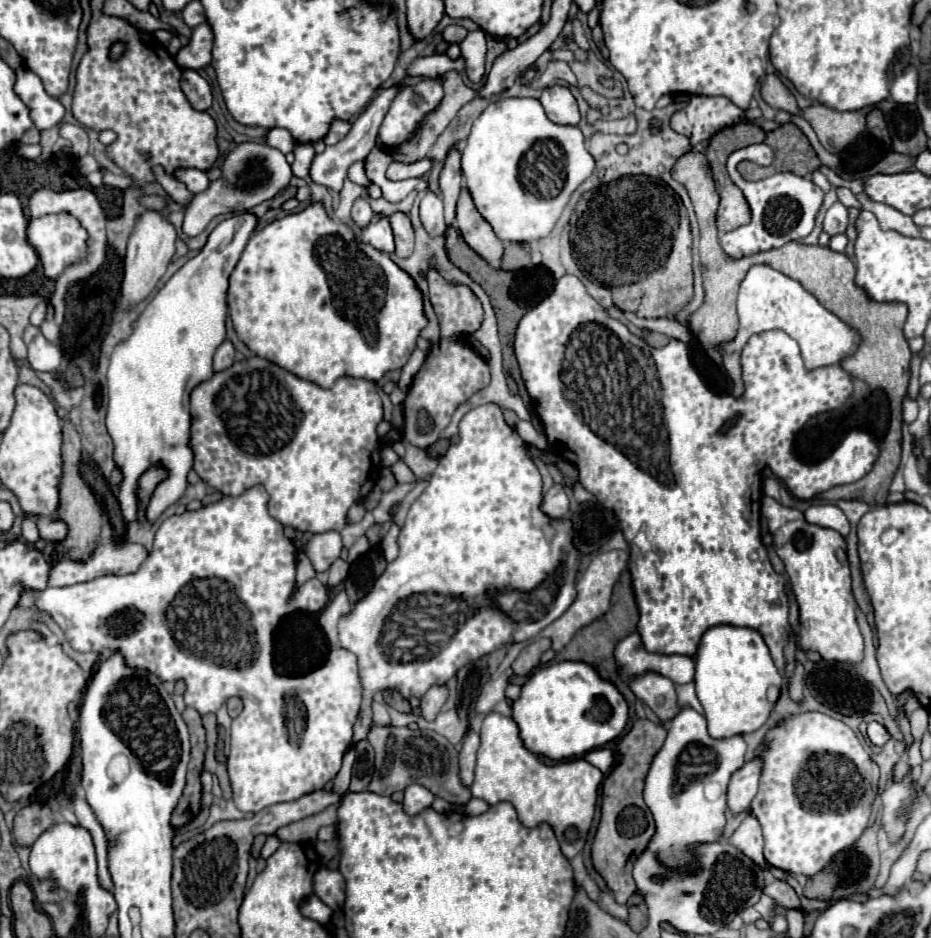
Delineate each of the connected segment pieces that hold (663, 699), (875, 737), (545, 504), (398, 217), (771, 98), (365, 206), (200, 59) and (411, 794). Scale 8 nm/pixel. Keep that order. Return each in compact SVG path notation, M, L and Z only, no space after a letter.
M646 673L644 677L630 681L630 689L658 715L660 721L668 723L678 715L680 705L676 699L676 689L668 677L662 677L658 673Z
M872 721L872 723L868 723L868 739L870 739L874 745L882 747L882 745L890 739L890 735L888 735L888 731L886 731L880 723Z
M552 485L552 489L544 495L540 509L542 509L542 513L546 513L552 519L562 519L568 513L568 497L566 497L562 485Z
M392 213L390 225L394 231L394 241L396 241L396 255L398 257L410 257L414 251L414 227L410 223L410 217L406 213Z
M766 75L764 83L762 83L762 99L772 107L772 109L784 109L792 115L796 115L796 99L794 95L782 85L782 81L778 79L778 75Z
M356 199L354 205L352 205L352 219L356 221L358 227L364 227L368 225L372 219L374 219L374 211L370 209L370 203L366 199Z
M208 23L198 25L192 31L188 45L180 47L176 53L176 63L182 69L206 69L212 63L212 29Z
M408 785L404 789L404 801L402 801L402 807L406 813L410 815L418 815L420 811L428 809L434 801L434 795L422 787L422 785Z

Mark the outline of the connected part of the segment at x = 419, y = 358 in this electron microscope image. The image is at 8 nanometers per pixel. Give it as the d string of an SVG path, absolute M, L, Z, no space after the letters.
M416 348L410 356L408 363L406 363L406 365L403 367L400 380L397 385L405 394L408 392L414 376L419 371L424 361L426 361L426 357L426 352Z

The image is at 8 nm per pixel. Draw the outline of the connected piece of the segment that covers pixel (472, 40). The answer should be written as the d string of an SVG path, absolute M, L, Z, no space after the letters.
M482 31L468 33L460 43L462 57L466 59L466 73L472 81L480 83L484 75L484 55L486 55L486 37Z

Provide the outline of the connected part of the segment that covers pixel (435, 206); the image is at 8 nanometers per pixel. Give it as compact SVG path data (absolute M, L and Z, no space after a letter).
M426 193L420 201L420 221L428 235L440 237L446 233L446 223L444 223L444 213L442 213L442 199L434 193Z

